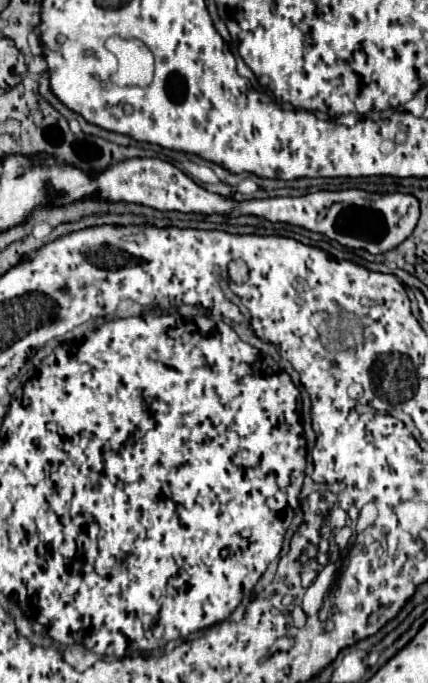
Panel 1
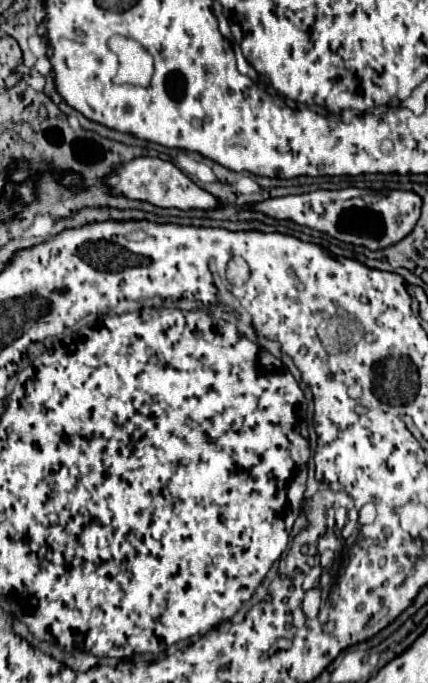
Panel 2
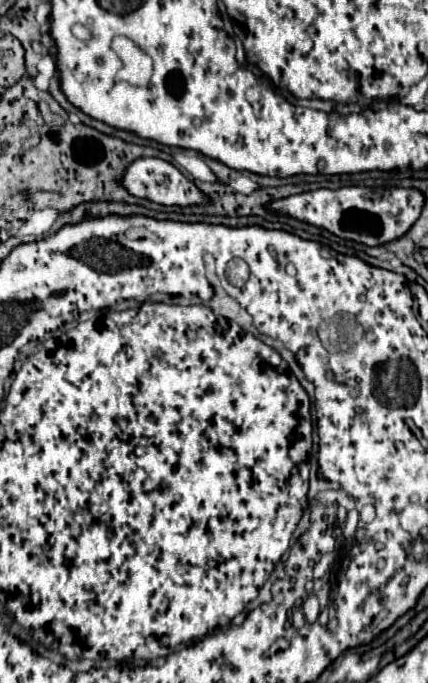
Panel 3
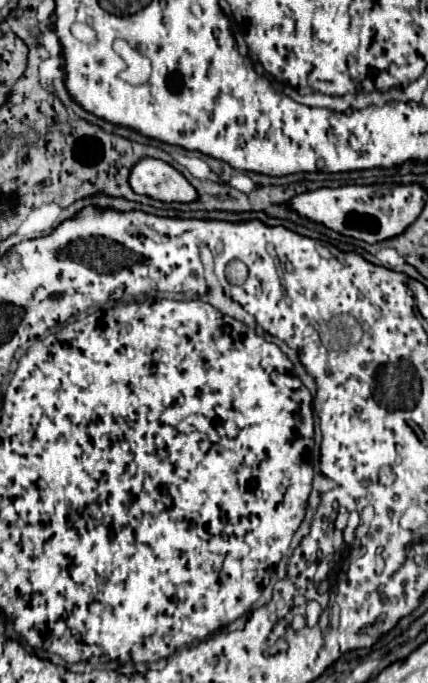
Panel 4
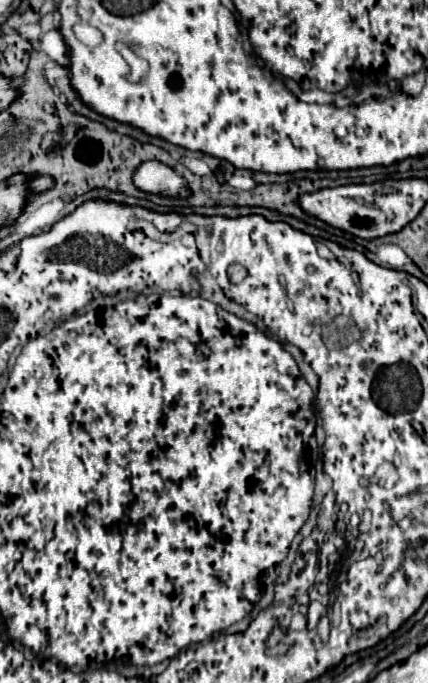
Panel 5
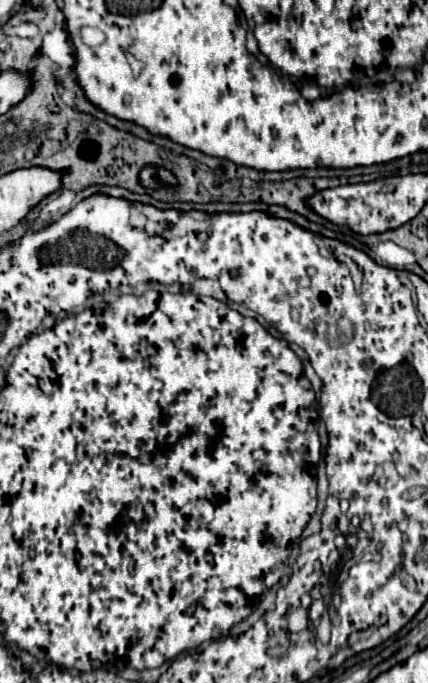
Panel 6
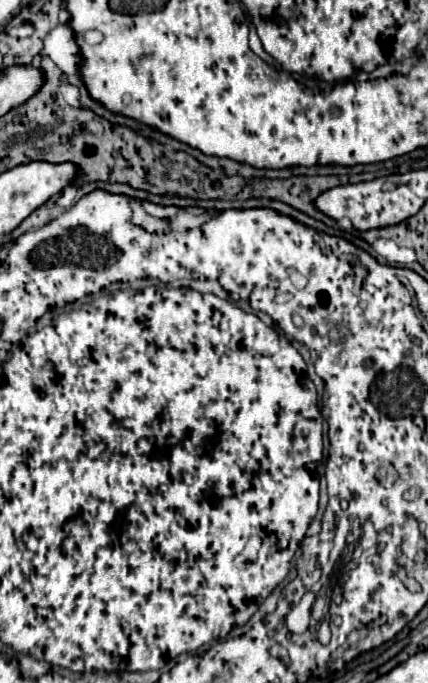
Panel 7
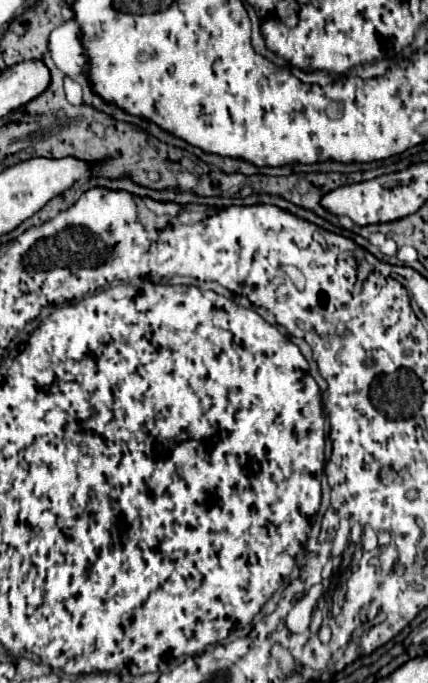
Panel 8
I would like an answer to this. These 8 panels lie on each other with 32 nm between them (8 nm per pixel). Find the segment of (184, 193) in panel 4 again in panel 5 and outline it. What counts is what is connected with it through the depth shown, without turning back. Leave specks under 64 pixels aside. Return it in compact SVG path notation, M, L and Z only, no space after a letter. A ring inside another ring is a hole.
M146 160L134 170L134 186L148 194L158 194L166 198L180 198L186 200L192 196L186 180L174 172L170 166L158 160Z

